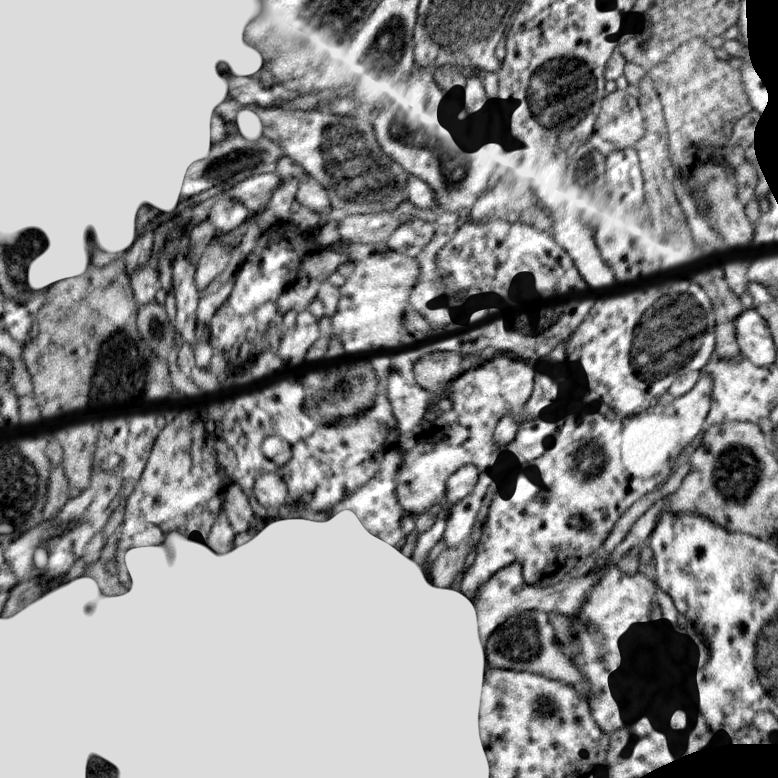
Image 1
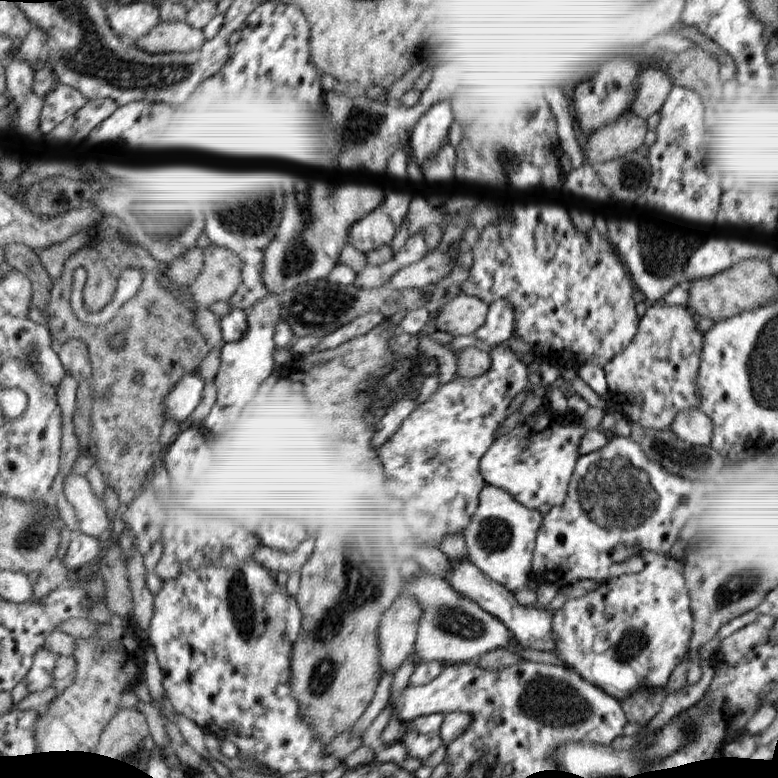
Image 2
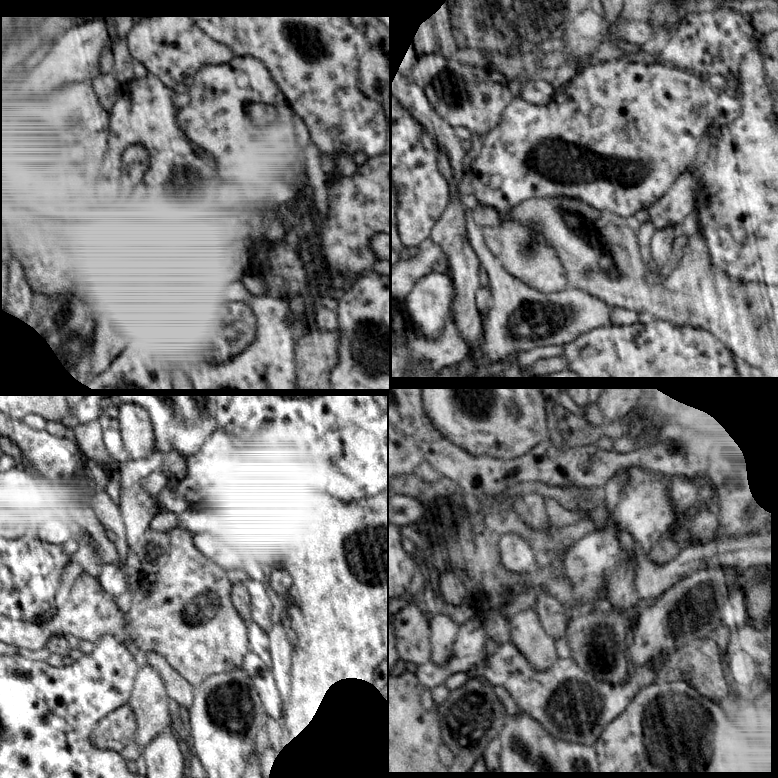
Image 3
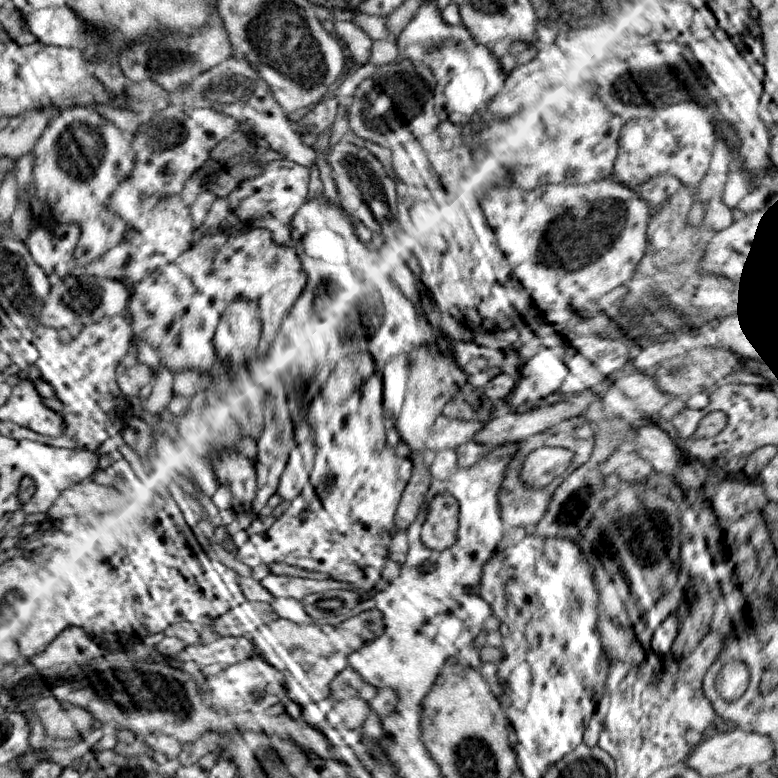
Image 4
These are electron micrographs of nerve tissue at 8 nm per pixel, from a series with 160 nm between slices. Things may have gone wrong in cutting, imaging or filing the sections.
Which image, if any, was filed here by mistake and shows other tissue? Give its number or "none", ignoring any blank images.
none

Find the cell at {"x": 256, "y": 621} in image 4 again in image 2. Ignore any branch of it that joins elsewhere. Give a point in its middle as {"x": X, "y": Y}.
{"x": 630, "y": 133}

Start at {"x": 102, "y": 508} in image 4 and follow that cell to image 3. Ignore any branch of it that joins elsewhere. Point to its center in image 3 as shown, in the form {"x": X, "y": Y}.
{"x": 315, "y": 354}

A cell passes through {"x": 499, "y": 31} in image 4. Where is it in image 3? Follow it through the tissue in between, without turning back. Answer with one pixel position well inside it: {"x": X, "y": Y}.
{"x": 473, "y": 98}

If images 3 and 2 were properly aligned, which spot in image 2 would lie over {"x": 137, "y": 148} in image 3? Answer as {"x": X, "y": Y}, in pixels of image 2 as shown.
{"x": 607, "y": 545}

